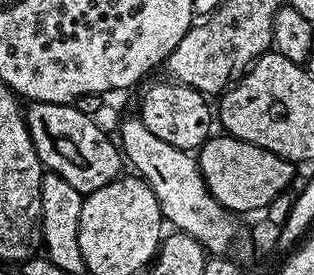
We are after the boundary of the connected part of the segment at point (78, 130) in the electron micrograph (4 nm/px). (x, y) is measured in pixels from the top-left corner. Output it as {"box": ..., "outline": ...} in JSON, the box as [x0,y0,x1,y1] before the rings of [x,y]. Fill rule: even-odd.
{"box":[25,102,124,195],"outline":[[[30,102],[25,107],[26,127],[38,158],[47,171],[64,176],[72,188],[82,195],[91,194],[114,182],[123,173],[124,155],[110,138],[97,126],[89,114],[80,112],[73,104]]]}

